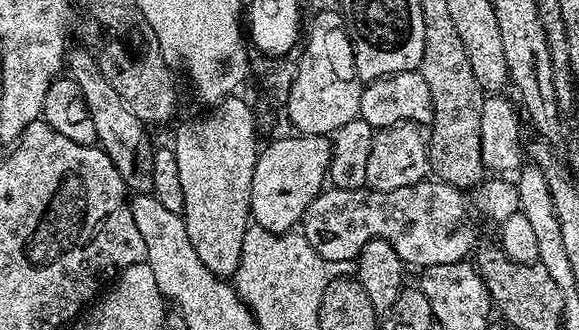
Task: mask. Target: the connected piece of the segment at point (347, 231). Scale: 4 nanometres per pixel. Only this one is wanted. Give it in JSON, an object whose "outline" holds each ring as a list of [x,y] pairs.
{"outline":[[[423,179],[416,185],[399,187],[389,193],[369,187],[362,189],[328,187],[306,207],[302,220],[302,234],[321,257],[332,261],[356,261],[366,243],[379,240],[390,243],[390,247],[398,251],[398,255],[408,267],[412,265],[427,267],[438,263],[463,261],[473,252],[472,244],[476,241],[476,229],[472,226],[472,217],[468,214],[468,201],[464,197],[467,197],[465,190],[447,185],[439,179]]]}

